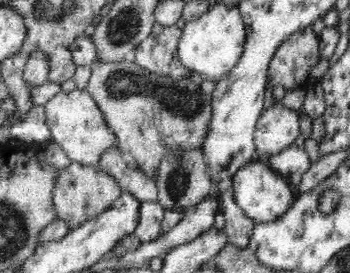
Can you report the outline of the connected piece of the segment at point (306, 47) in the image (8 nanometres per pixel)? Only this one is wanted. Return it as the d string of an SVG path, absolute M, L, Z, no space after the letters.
M312 25L303 27L278 47L270 63L269 83L282 86L287 92L306 89L320 82L312 75L322 58L320 36Z

